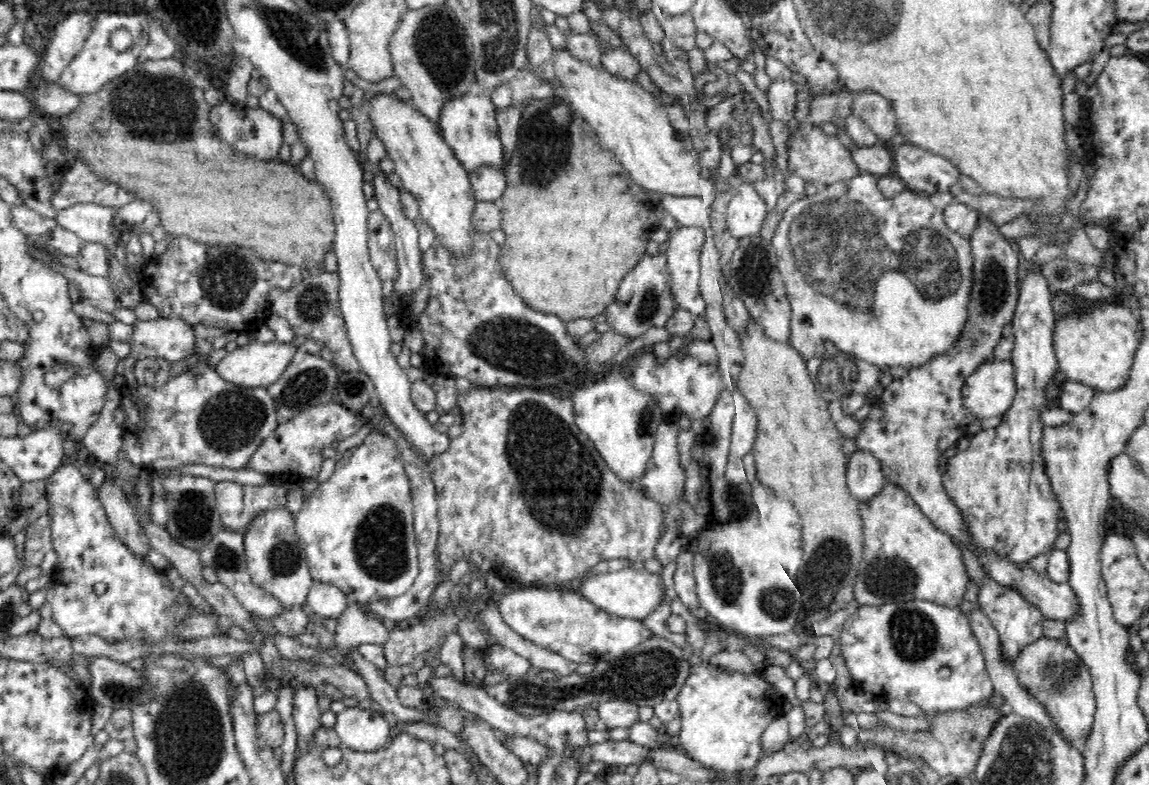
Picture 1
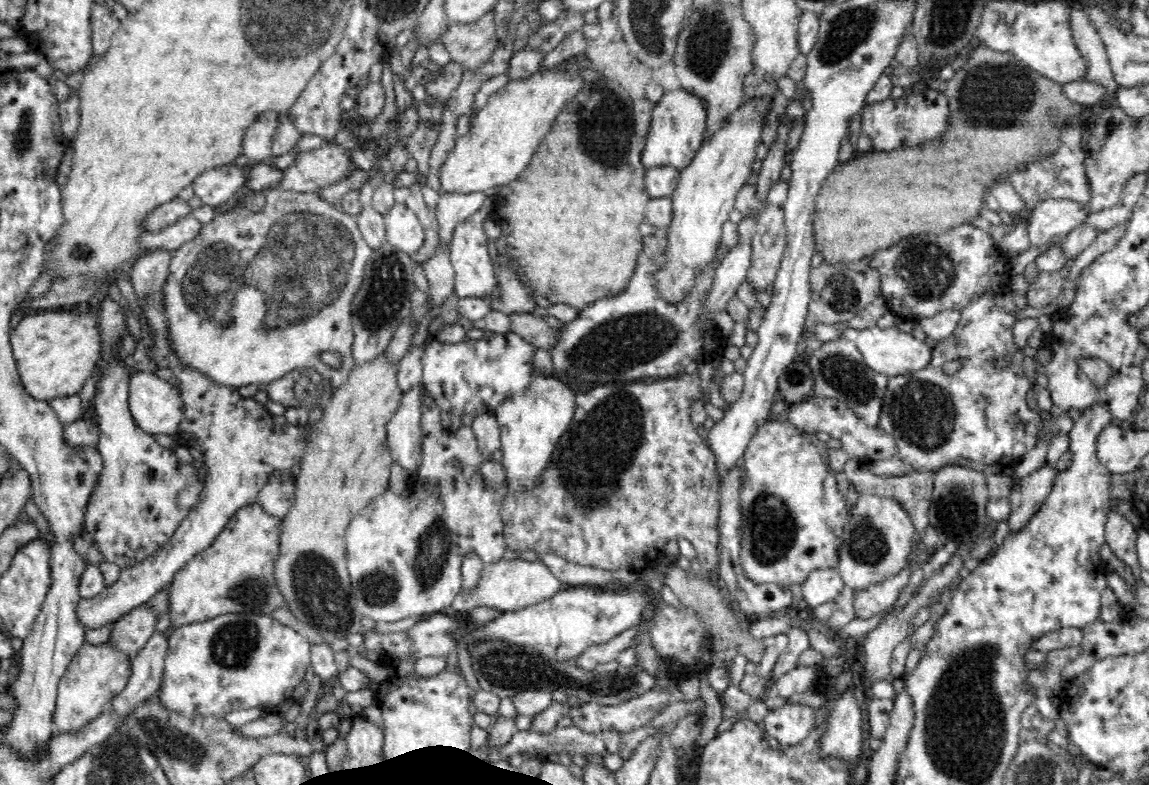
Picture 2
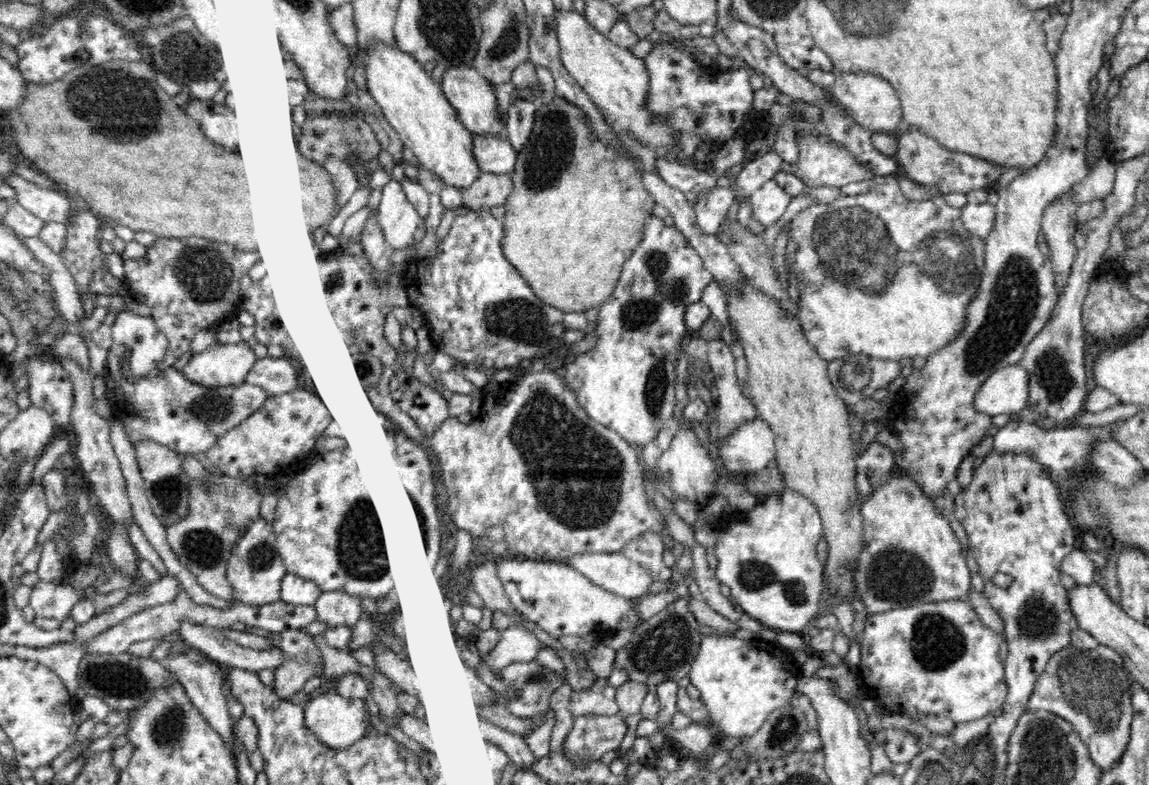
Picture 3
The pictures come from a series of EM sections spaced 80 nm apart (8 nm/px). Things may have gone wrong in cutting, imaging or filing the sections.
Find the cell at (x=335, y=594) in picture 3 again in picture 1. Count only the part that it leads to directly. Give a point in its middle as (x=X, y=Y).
(x=355, y=628)

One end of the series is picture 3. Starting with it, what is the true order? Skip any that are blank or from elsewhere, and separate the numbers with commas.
3, 1, 2

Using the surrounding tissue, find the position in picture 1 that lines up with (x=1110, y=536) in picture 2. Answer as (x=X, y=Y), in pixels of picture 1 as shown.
(x=41, y=547)

